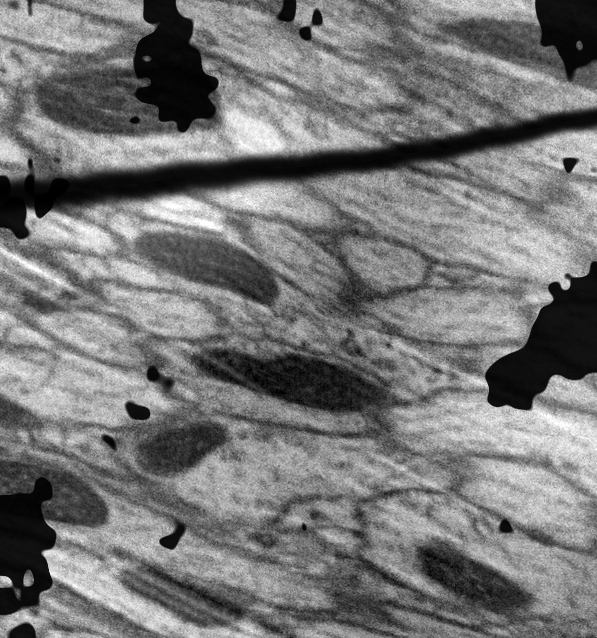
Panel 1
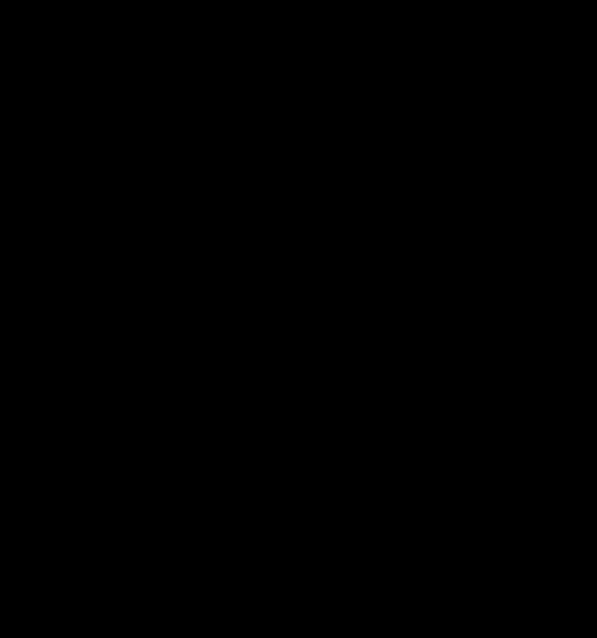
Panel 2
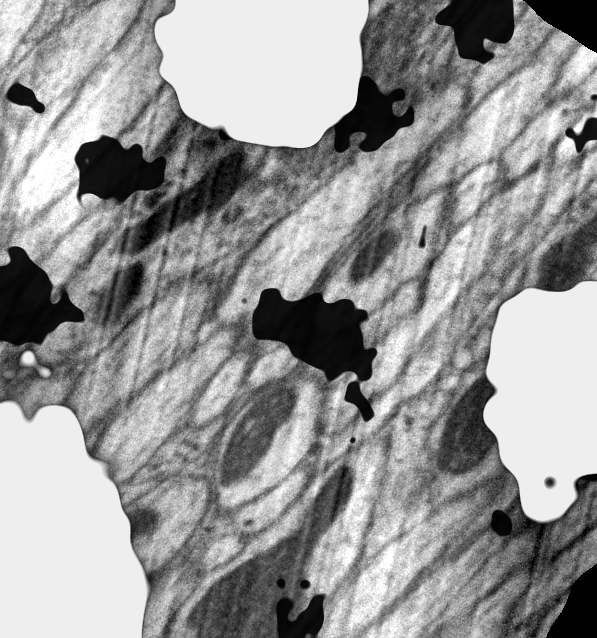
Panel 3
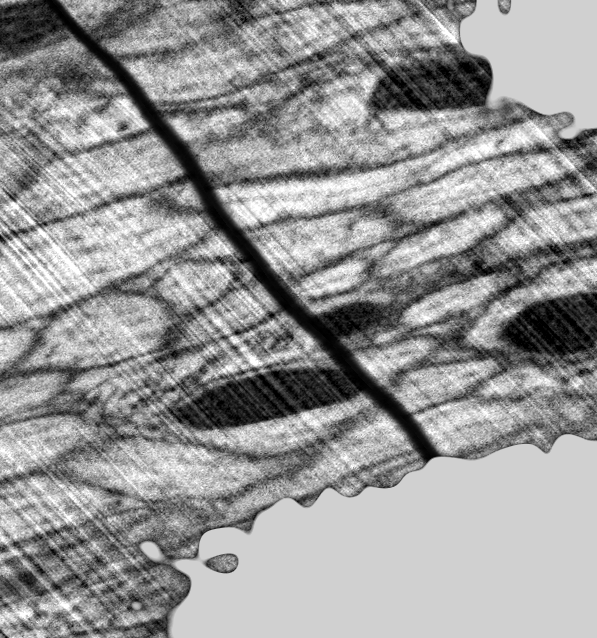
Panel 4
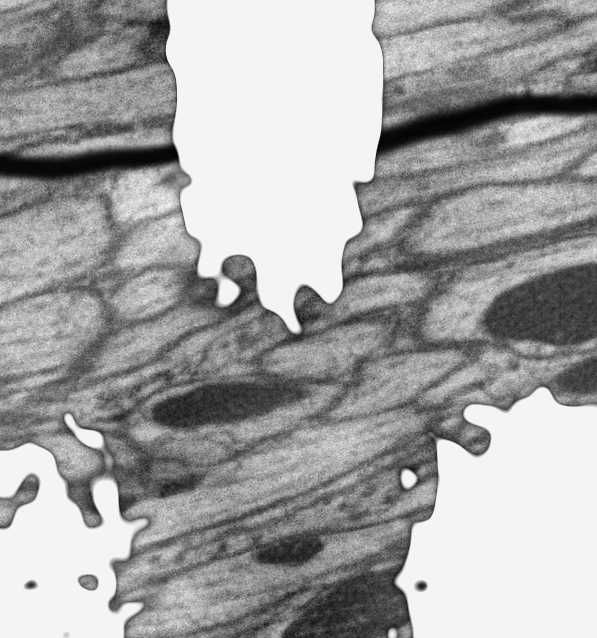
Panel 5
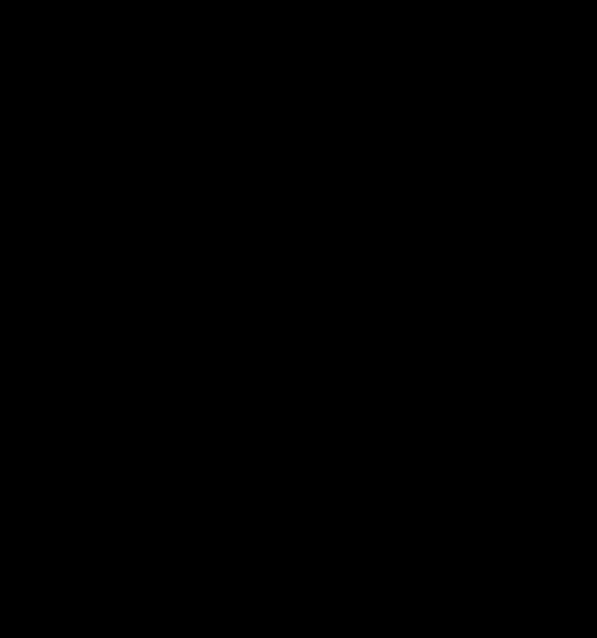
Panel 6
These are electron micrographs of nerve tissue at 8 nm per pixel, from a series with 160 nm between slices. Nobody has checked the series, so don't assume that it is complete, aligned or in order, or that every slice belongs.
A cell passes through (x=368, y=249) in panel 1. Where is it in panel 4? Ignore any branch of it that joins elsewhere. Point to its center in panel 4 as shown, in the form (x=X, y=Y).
(x=190, y=286)

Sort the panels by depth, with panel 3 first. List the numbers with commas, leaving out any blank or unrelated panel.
3, 5, 4, 1

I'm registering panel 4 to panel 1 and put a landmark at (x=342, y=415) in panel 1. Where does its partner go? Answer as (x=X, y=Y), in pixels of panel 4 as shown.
(x=263, y=421)

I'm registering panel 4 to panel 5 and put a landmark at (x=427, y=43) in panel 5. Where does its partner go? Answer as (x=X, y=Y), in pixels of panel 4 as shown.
(x=419, y=26)

